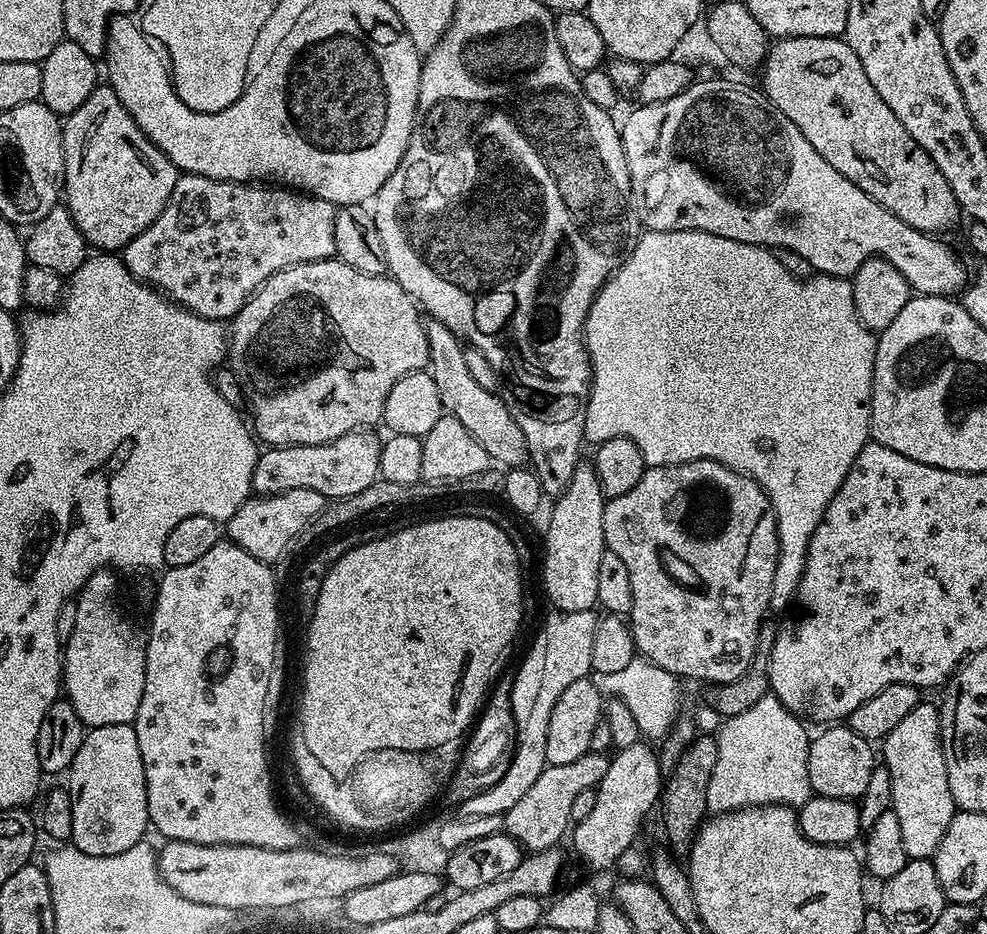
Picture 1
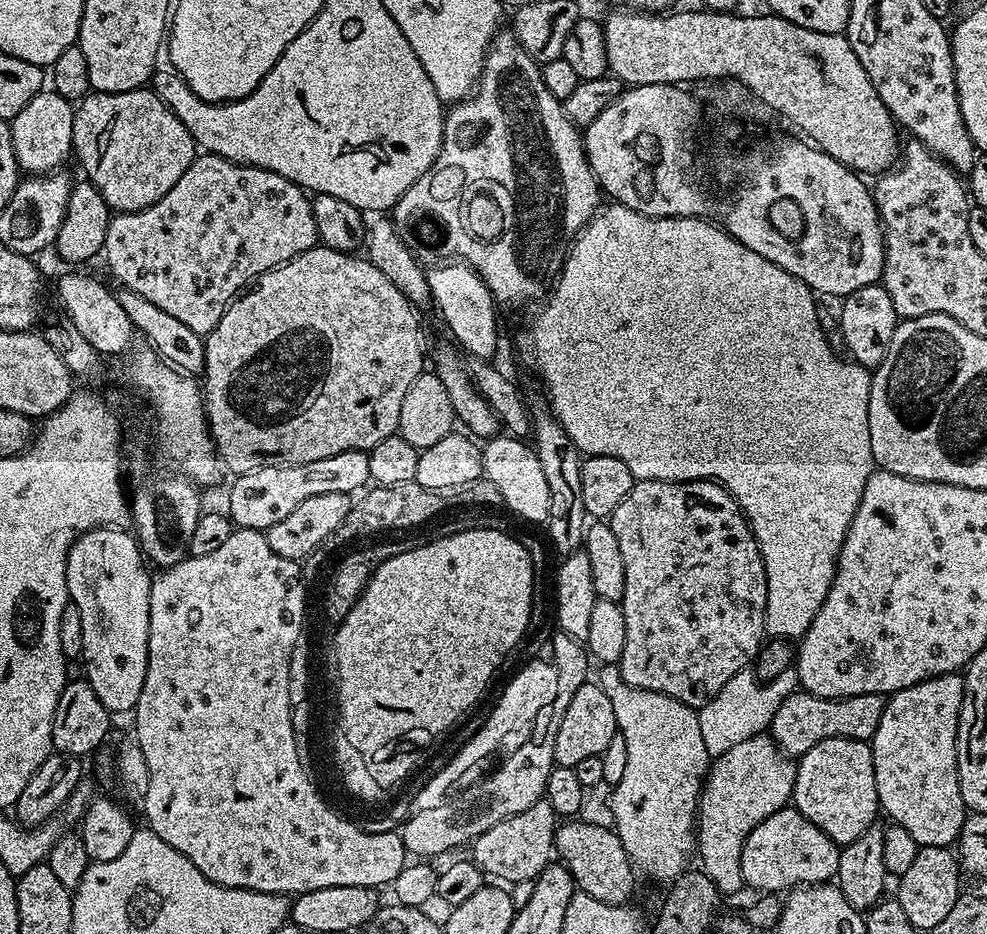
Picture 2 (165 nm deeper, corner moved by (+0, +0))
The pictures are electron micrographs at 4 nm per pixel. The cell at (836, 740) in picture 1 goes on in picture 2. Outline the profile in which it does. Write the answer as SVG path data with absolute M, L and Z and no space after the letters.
M826 738L826 742L818 742L818 746L810 746L796 764L796 781L793 786L791 803L818 830L822 830L838 845L854 842L874 823L877 823L878 813L881 811L878 798L878 786L874 782L874 758L869 741L854 738Z

